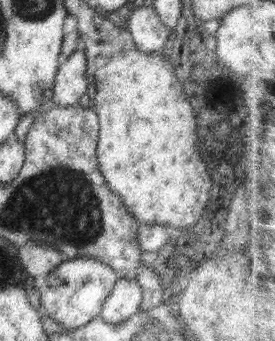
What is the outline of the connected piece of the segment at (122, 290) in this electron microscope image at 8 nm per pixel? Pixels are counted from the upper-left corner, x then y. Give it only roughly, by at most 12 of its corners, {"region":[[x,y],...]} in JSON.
{"region":[[120,277],[99,318],[120,324],[141,310],[142,290]]}

